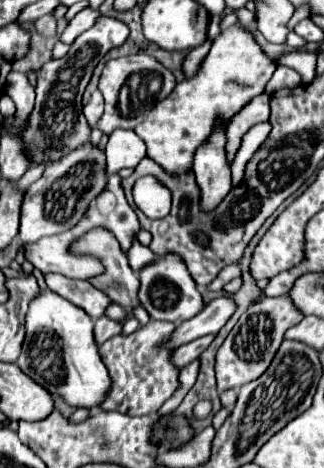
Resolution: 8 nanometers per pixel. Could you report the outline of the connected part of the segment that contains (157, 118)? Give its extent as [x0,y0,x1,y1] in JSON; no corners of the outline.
[135,23,277,175]

